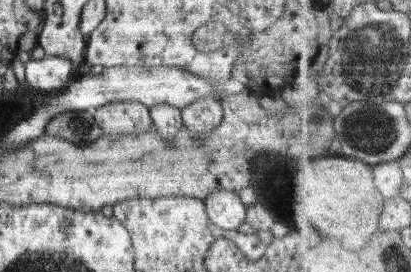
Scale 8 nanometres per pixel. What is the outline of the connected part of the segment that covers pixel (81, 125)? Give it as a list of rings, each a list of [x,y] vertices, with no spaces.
[[[76,110],[72,120],[61,118],[61,114],[52,119],[47,124],[45,134],[69,139],[73,144],[84,147],[98,140],[103,135],[103,130],[89,112]]]

